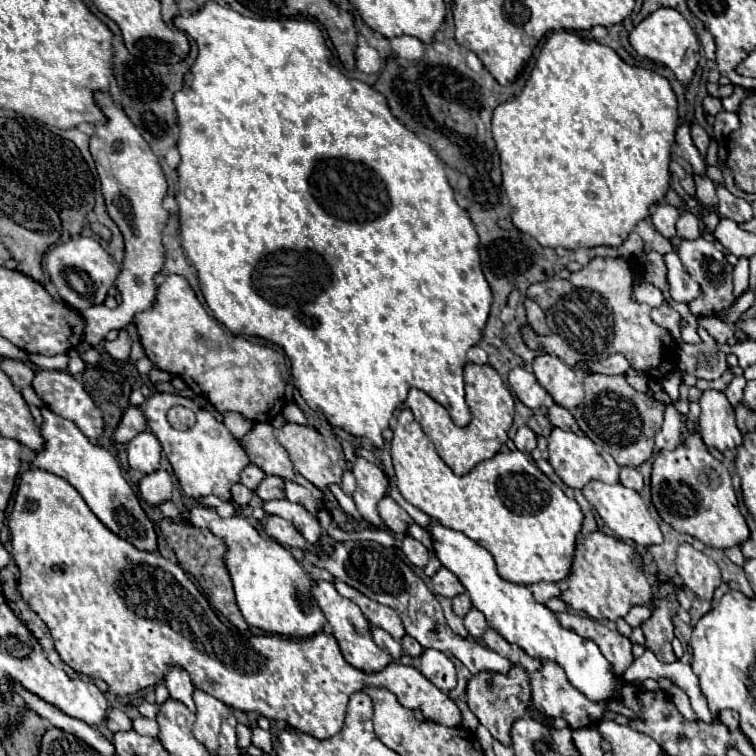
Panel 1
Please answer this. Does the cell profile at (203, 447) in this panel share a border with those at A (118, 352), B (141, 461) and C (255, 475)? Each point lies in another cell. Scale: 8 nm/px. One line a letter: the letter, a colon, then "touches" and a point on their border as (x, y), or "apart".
A: apart
B: touches (156, 438)
C: touches (242, 471)

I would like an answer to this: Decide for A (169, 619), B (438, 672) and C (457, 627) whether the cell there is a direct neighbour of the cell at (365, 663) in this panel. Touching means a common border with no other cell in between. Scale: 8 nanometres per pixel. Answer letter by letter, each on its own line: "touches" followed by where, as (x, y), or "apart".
A: touches (355, 666)
B: apart
C: apart

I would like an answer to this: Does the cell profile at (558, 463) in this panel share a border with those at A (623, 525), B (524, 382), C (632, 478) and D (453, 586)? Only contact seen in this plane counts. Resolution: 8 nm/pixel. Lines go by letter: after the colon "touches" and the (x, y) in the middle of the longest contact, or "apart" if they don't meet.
A: touches (599, 480)
B: apart
C: touches (619, 473)
D: apart

